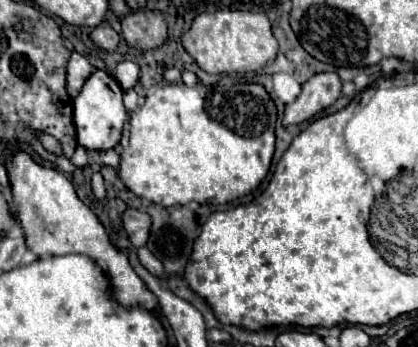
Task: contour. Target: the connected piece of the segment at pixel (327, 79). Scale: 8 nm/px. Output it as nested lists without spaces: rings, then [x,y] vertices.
[[[315,73],[303,83],[301,95],[285,107],[283,125],[299,125],[319,111],[333,105],[341,95],[341,79],[337,73]]]

